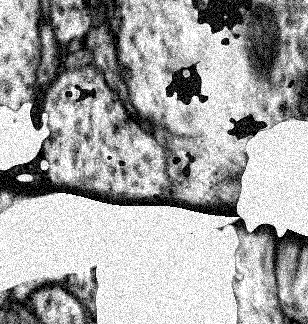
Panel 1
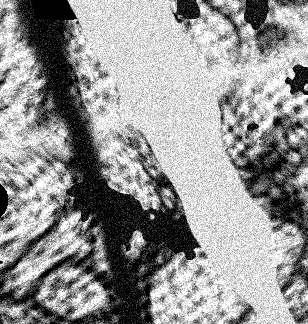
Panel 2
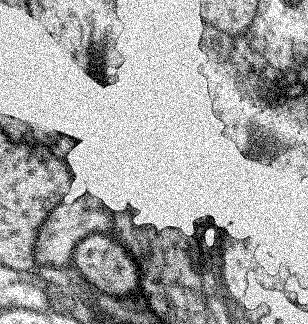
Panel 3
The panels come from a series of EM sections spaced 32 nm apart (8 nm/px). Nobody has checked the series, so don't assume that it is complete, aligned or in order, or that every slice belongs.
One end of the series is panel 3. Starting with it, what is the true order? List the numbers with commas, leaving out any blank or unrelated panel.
3, 2, 1

